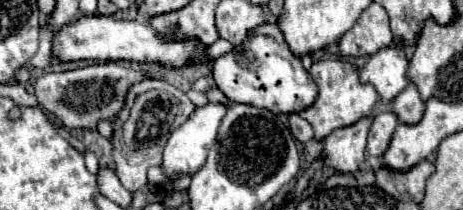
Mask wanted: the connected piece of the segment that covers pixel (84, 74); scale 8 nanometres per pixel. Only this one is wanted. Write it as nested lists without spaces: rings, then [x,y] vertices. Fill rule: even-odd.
[[[93,65],[65,73],[47,73],[35,81],[35,97],[39,105],[59,119],[67,129],[95,129],[99,119],[115,119],[125,103],[127,89],[145,79],[143,71],[135,71],[121,65]]]

